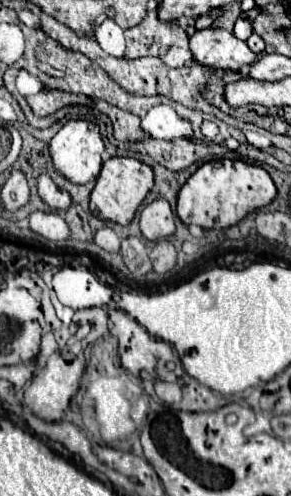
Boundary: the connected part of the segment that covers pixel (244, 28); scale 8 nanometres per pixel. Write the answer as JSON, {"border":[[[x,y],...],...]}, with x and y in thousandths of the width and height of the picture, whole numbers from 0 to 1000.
{"border":[[[814,38],[801,67],[808,67],[808,75],[814,75],[814,79],[828,79],[828,83],[849,83],[849,75],[869,67],[863,42],[849,42],[849,38]]]}

